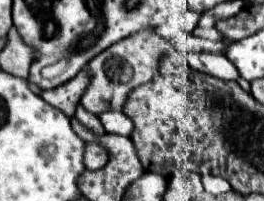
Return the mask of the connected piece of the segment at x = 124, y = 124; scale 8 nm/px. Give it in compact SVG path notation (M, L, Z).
M108 111L100 115L100 121L104 125L106 131L110 133L120 133L120 135L130 135L134 123L128 115L124 115L122 111Z

